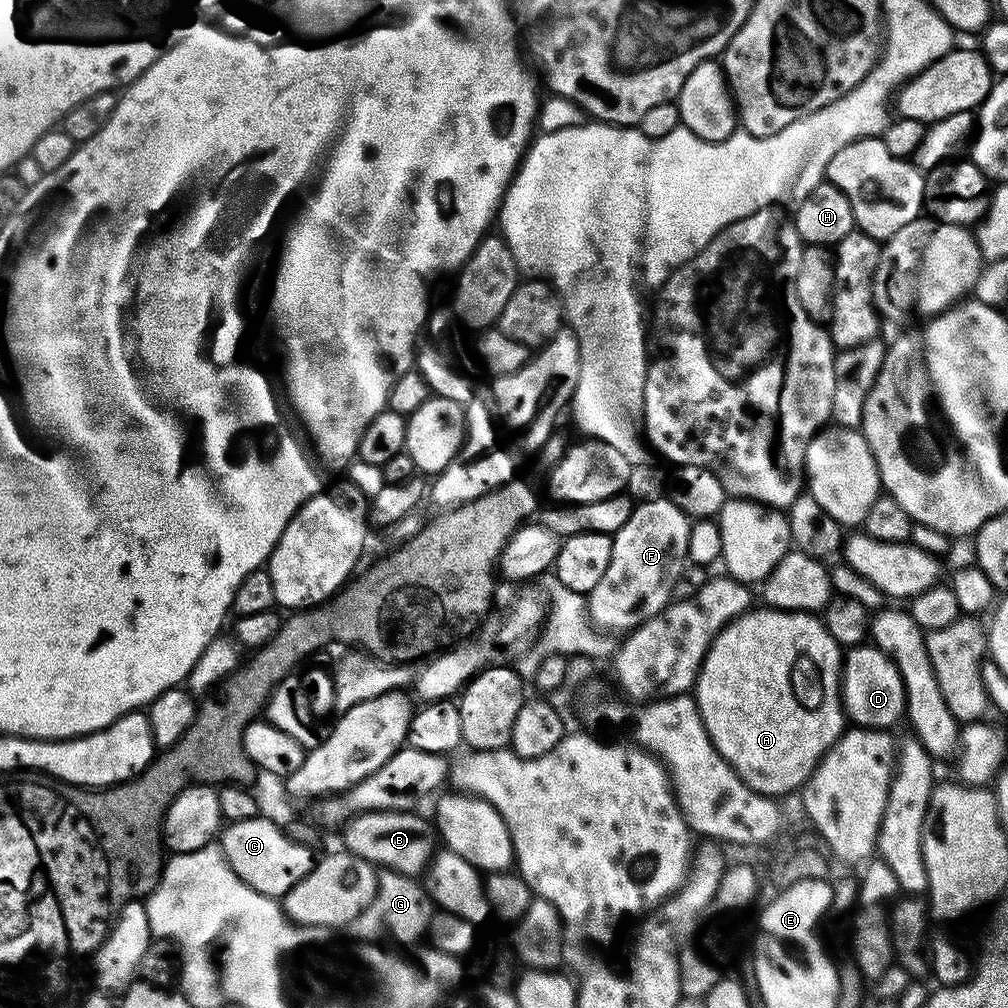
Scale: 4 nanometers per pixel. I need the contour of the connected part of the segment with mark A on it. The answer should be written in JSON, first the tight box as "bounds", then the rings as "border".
{"bounds":[694,610,846,798],"border":[[[749,610],[743,616],[736,617],[714,637],[712,644],[708,647],[708,653],[704,656],[704,661],[700,663],[700,672],[696,675],[694,699],[708,737],[712,739],[712,747],[718,750],[718,754],[722,754],[724,761],[735,770],[738,778],[742,778],[744,785],[762,796],[783,798],[788,793],[803,789],[820,759],[832,749],[846,731],[846,713],[842,703],[842,648],[834,642],[834,638],[830,638],[823,623],[815,615],[807,612],[781,612],[779,610],[756,611]]]}

